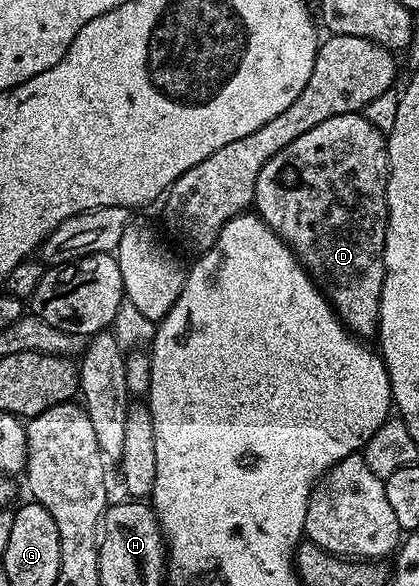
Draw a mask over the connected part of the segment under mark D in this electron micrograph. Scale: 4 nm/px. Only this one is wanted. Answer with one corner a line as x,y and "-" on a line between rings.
362,113
330,117
329,120
317,124
317,128
309,128
309,132
305,132
305,136
297,136
297,140
293,140
293,144
285,144
285,148
281,148
281,152
277,152
277,156
270,158
265,164
265,168
261,168
261,176
257,176
253,206
263,222
269,224
271,231
294,250
308,274
315,279
316,286
326,294
328,302
339,315
343,325
360,339
374,339
379,321
379,301
383,287
383,249
387,231
387,139
384,133
369,124

